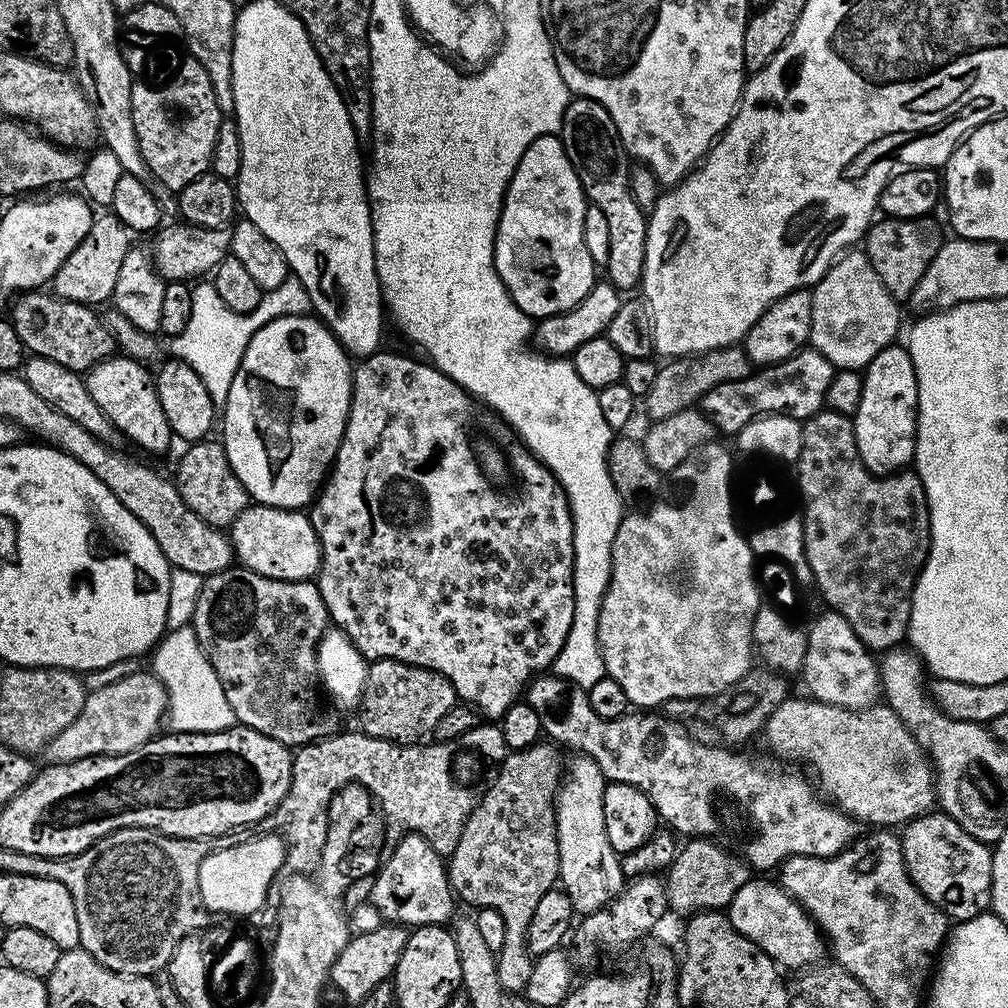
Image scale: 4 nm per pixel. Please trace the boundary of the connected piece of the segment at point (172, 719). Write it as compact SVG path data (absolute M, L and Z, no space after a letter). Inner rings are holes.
M191 625L171 629L157 644L152 654L153 675L164 684L168 694L168 724L175 733L212 733L237 723L234 710L226 699L222 684L206 658Z

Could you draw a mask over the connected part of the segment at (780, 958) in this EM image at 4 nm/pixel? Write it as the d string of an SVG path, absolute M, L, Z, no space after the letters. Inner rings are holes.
M750 878L734 894L732 903L726 909L728 921L750 942L754 942L781 969L803 970L821 963L826 956L826 940L816 921L780 887L779 883L767 884L764 880ZM825 952L825 956L824 956Z

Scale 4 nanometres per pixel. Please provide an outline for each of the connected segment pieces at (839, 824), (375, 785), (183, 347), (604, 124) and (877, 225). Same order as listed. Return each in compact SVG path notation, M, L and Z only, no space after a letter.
M541 674L535 677L526 689L526 702L530 706L534 706L534 714L538 714L540 727L545 737L553 736L553 738L548 738L551 738L553 741L561 740L566 747L576 748L572 750L579 750L583 755L591 756L593 762L598 766L598 770L602 770L605 781L613 784L629 784L638 790L642 790L642 794L646 794L650 798L650 802L655 806L657 817L659 817L663 823L665 820L665 822L669 824L665 825L667 825L673 833L679 834L681 837L684 835L684 838L707 838L716 841L717 844L723 844L725 848L735 852L736 855L748 865L749 869L756 870L756 868L772 867L772 869L775 869L792 856L836 856L839 852L843 852L853 839L854 833L852 833L852 827L854 827L854 821L852 817L849 816L847 812L841 812L839 808L821 799L814 791L810 780L810 785L808 785L806 777L799 776L796 772L791 772L791 770L788 769L791 767L785 766L783 763L775 762L776 764L767 764L764 760L751 760L750 757L743 756L740 750L733 750L731 747L721 746L719 743L716 743L717 745L703 744L700 740L691 740L691 738L684 733L685 725L681 723L681 721L668 719L663 714L657 715L658 717L656 717L652 716L656 714L649 714L644 710L629 710L624 716L619 716L613 720L598 718L598 714L594 714L594 710L590 710L587 691L578 687L577 684L572 684L569 680L564 680L561 676L555 674Z
M481 722L474 730L453 740L419 744L395 744L382 738L370 738L359 730L340 730L323 740L317 740L315 744L305 744L303 748L295 749L290 790L274 813L275 831L282 834L284 843L287 844L287 867L292 867L293 873L308 874L319 865L326 852L324 843L328 840L328 803L335 792L336 795L343 793L347 784L360 784L376 798L384 796L382 812L389 825L397 824L398 827L404 828L400 830L416 832L426 838L426 842L434 846L441 858L452 856L454 846L458 846L458 838L466 826L466 818L475 810L482 795L482 786L487 785L496 775L496 769L509 751L504 745L502 730L492 722Z
M288 275L286 282L274 286L274 290L263 293L254 310L248 314L238 314L218 298L218 290L211 282L200 282L192 288L194 306L190 309L190 322L180 336L171 337L171 355L177 360L186 362L202 382L206 382L206 391L217 406L223 406L230 394L230 382L234 382L234 374L242 362L242 354L246 354L246 346L250 338L262 326L271 320L283 316L306 316L312 312L312 303L306 294L306 286L297 276Z
M572 98L564 111L564 121L560 124L558 135L570 158L570 166L574 166L574 174L578 174L578 182L589 205L602 210L610 226L607 283L619 288L621 293L631 293L628 291L639 285L642 274L648 221L646 214L630 194L630 157L624 149L618 130L601 104L593 100Z
M931 215L919 216L916 220L880 218L869 227L862 241L862 250L870 258L870 266L878 270L878 278L897 302L911 297L914 286L918 286L918 278L926 274L926 266L930 266L934 254L938 254L942 235L939 222L932 219L936 218Z

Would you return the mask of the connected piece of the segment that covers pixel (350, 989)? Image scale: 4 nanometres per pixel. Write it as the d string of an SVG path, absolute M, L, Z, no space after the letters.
M387 922L372 928L369 932L349 935L346 946L338 954L330 973L331 987L344 992L352 1006L359 1005L374 990L374 986L391 981L396 975L396 967L402 958L402 950L406 950L410 932L407 927Z

